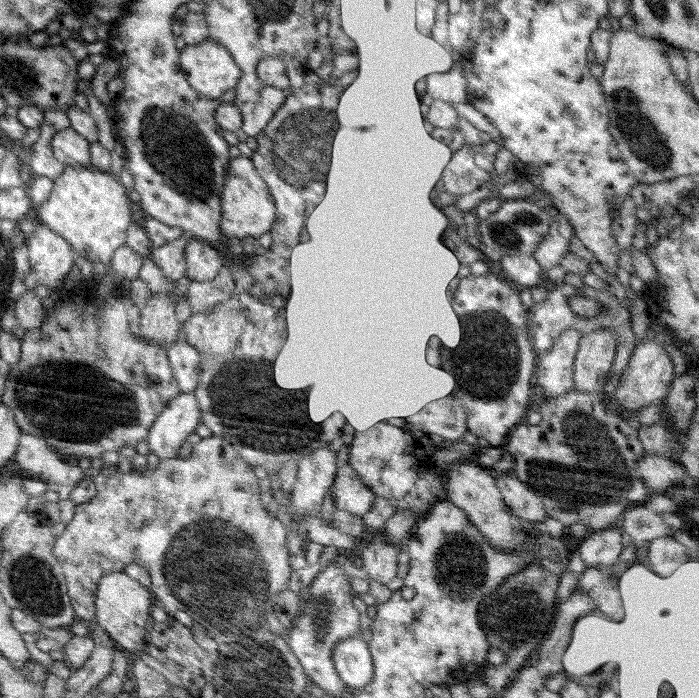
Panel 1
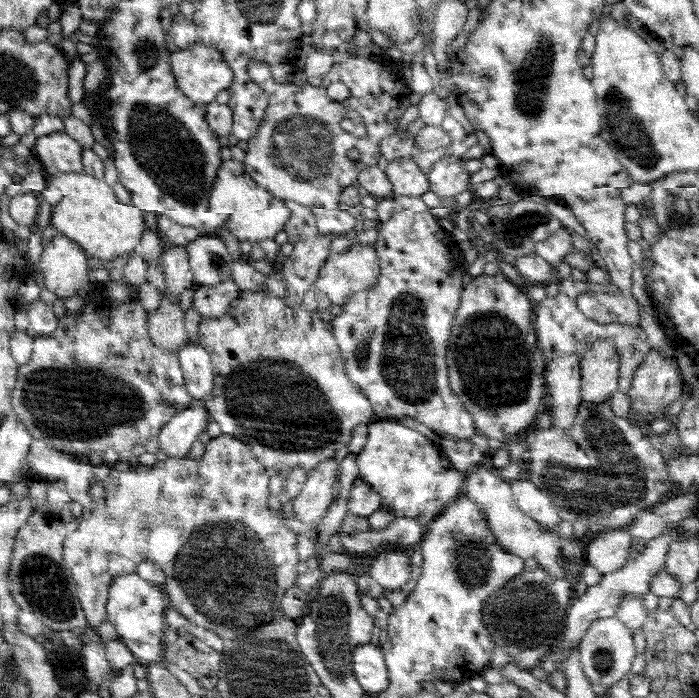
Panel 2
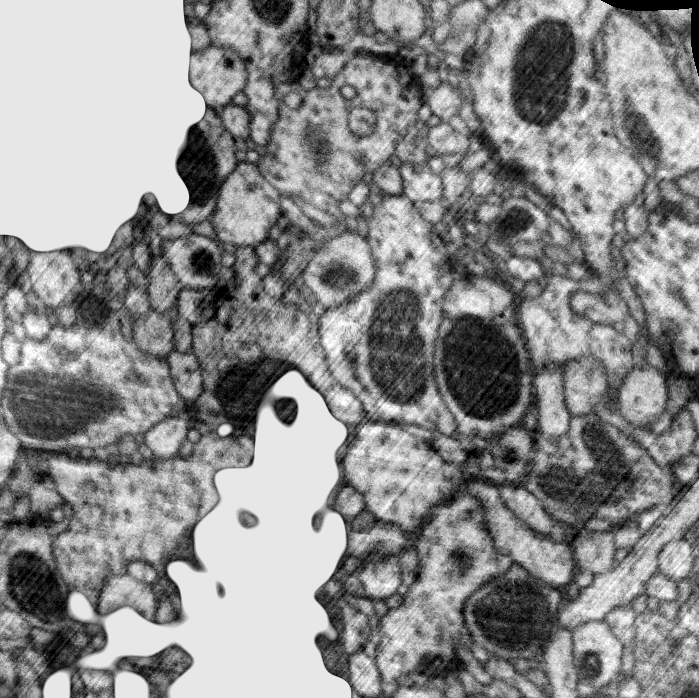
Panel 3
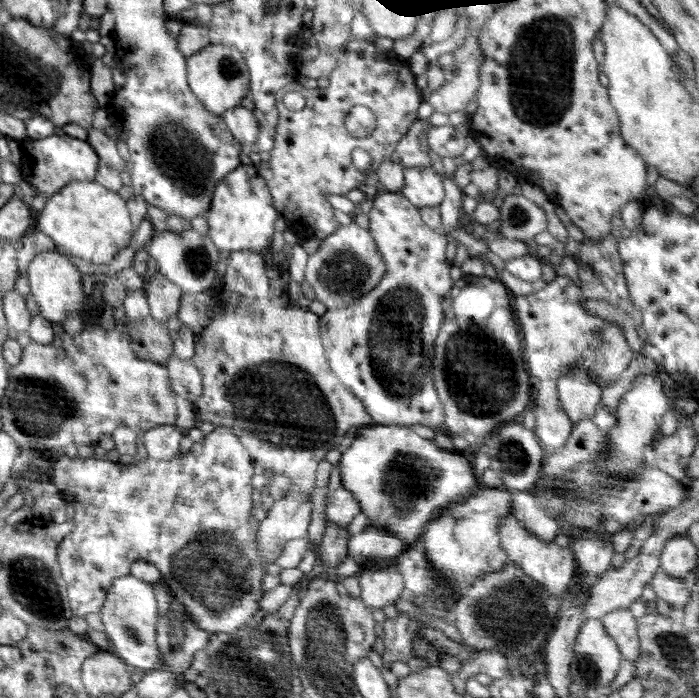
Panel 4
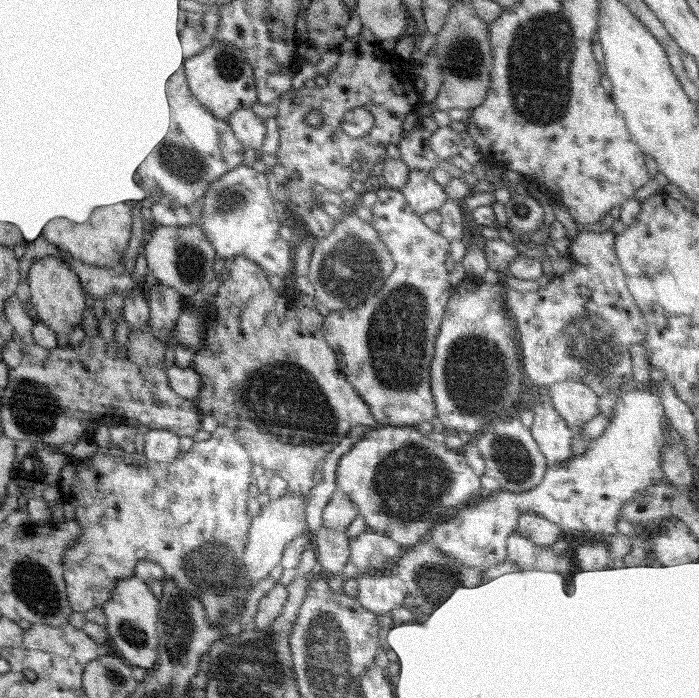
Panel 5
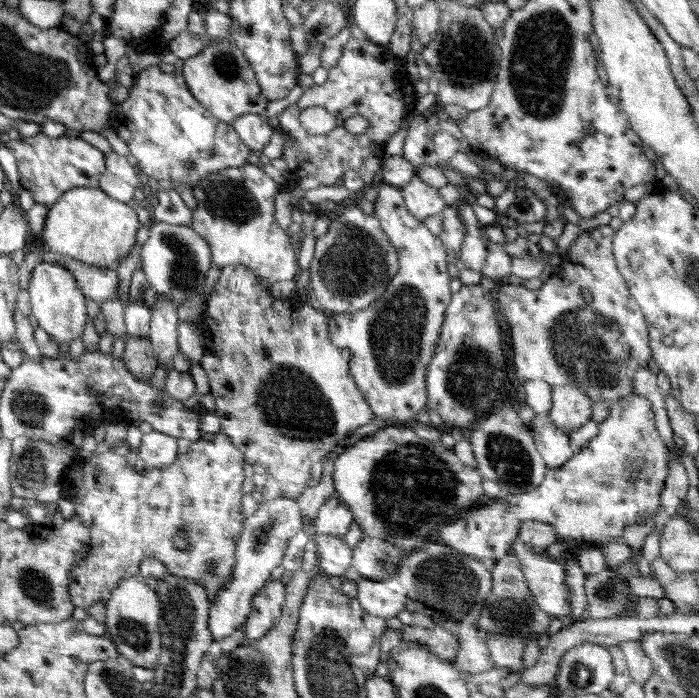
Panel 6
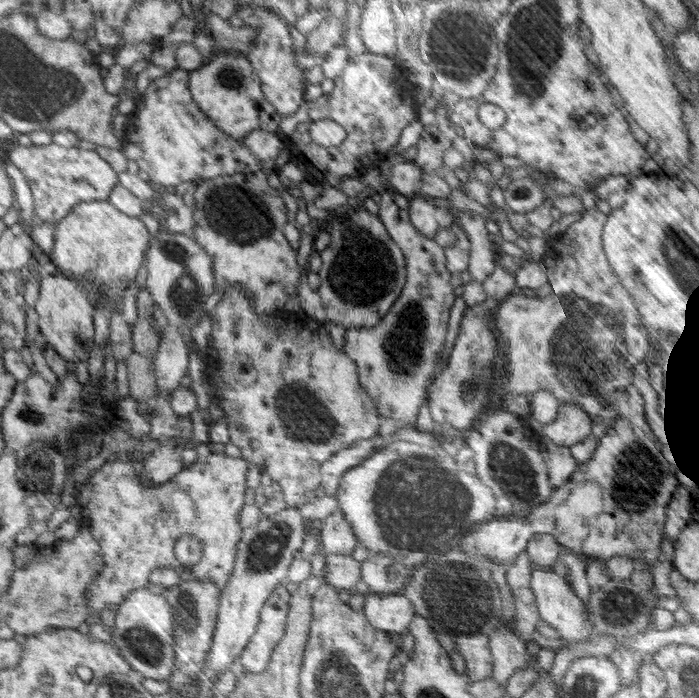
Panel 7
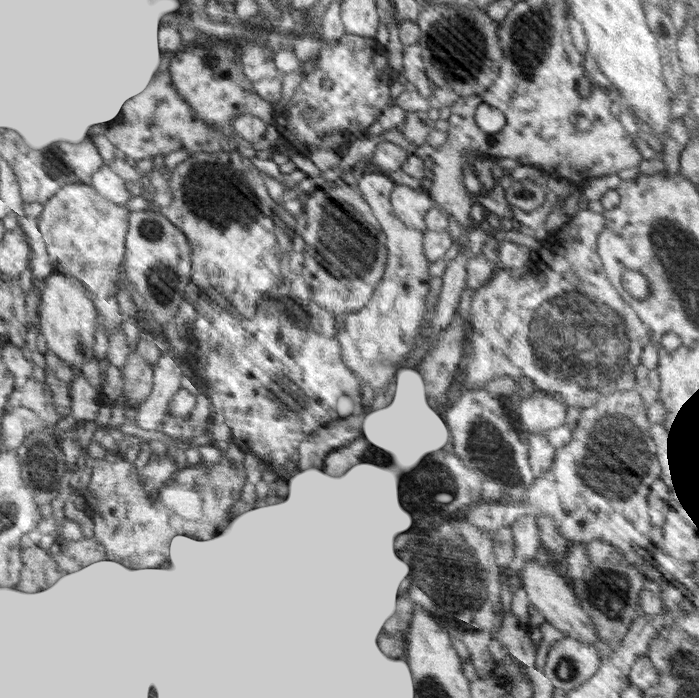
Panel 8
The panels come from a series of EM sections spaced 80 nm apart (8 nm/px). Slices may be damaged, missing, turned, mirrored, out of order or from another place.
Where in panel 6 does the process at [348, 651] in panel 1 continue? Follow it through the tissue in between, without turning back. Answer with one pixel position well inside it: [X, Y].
[381, 694]

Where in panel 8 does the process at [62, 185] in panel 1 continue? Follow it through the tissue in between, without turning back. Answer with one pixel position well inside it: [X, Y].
[79, 228]

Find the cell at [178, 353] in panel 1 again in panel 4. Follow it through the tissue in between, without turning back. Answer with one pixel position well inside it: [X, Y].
[187, 380]

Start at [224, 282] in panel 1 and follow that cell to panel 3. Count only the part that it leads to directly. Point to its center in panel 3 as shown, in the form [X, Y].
[195, 306]

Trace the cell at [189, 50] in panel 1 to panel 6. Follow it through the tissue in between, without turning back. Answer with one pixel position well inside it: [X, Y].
[221, 79]

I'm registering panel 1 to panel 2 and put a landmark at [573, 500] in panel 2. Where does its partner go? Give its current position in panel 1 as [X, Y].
[562, 500]

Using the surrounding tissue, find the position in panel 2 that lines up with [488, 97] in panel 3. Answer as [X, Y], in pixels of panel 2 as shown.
[477, 97]

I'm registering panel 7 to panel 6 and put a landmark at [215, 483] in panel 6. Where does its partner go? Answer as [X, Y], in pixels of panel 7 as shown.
[222, 494]

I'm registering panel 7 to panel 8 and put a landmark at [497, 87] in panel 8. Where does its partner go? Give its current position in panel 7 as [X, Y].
[500, 85]

